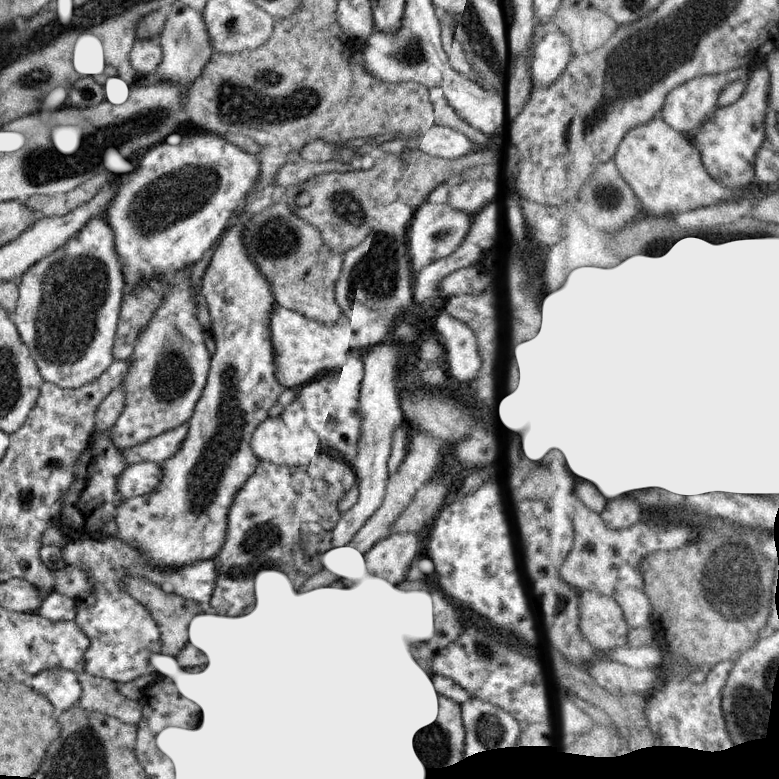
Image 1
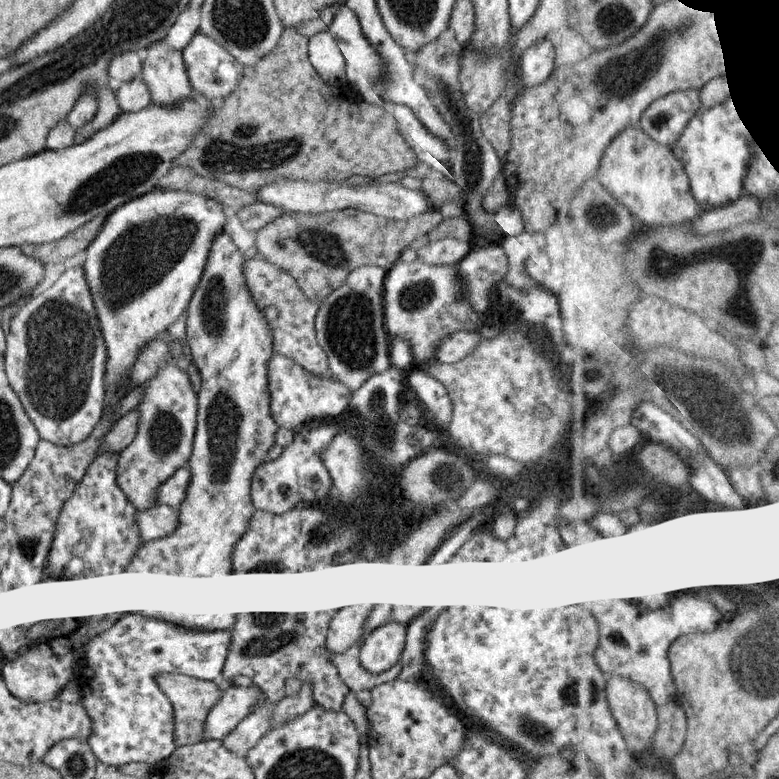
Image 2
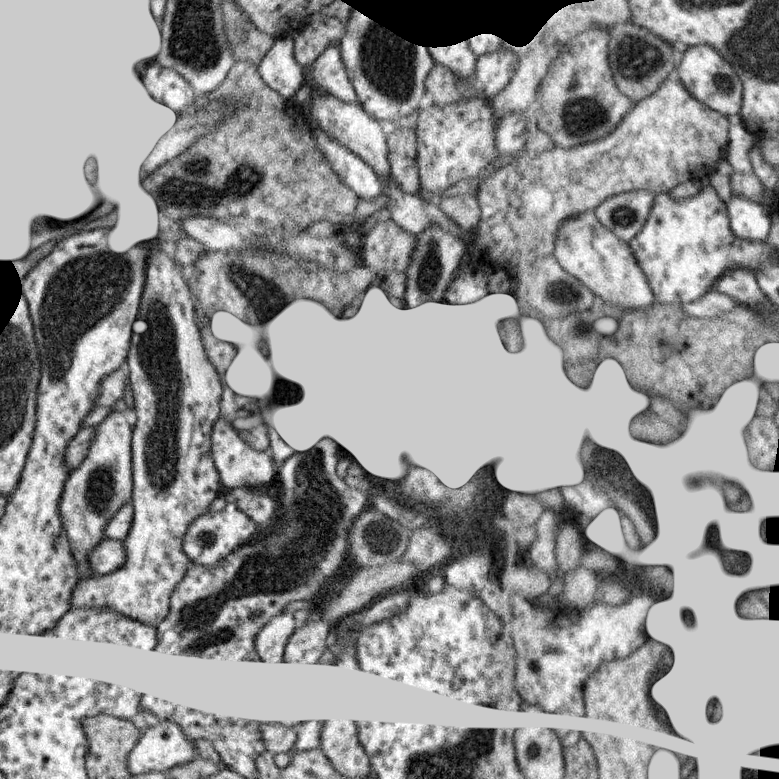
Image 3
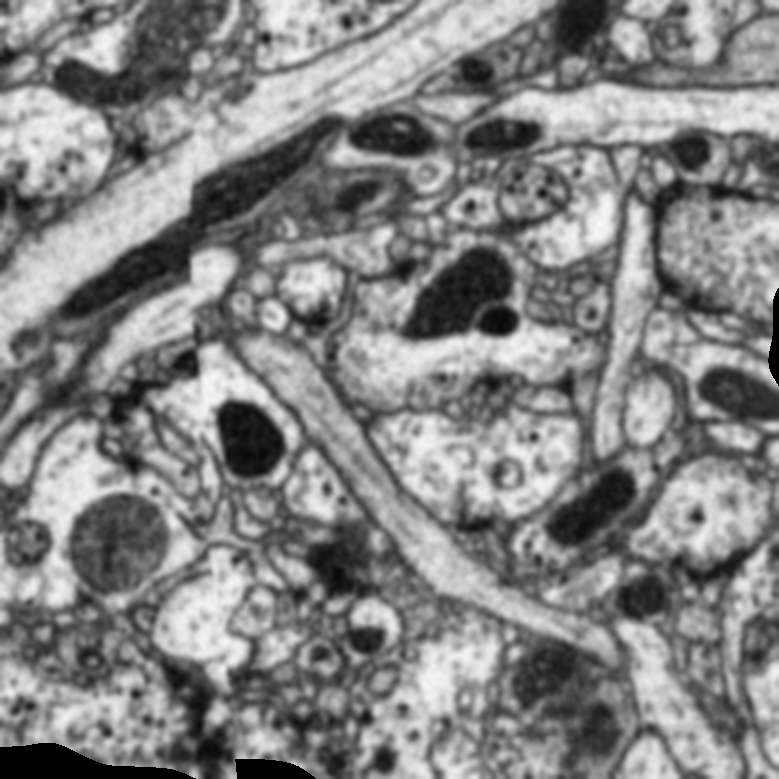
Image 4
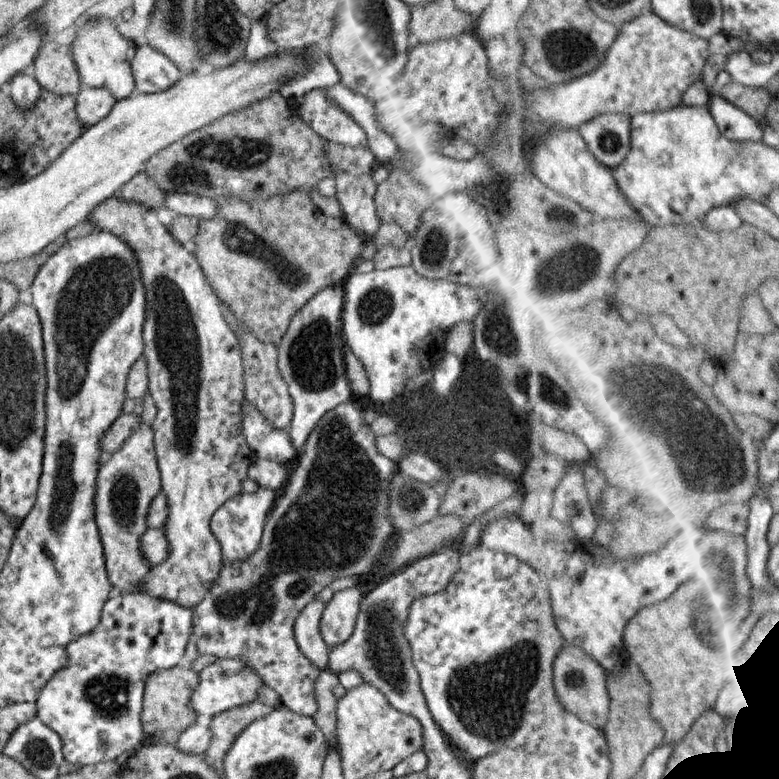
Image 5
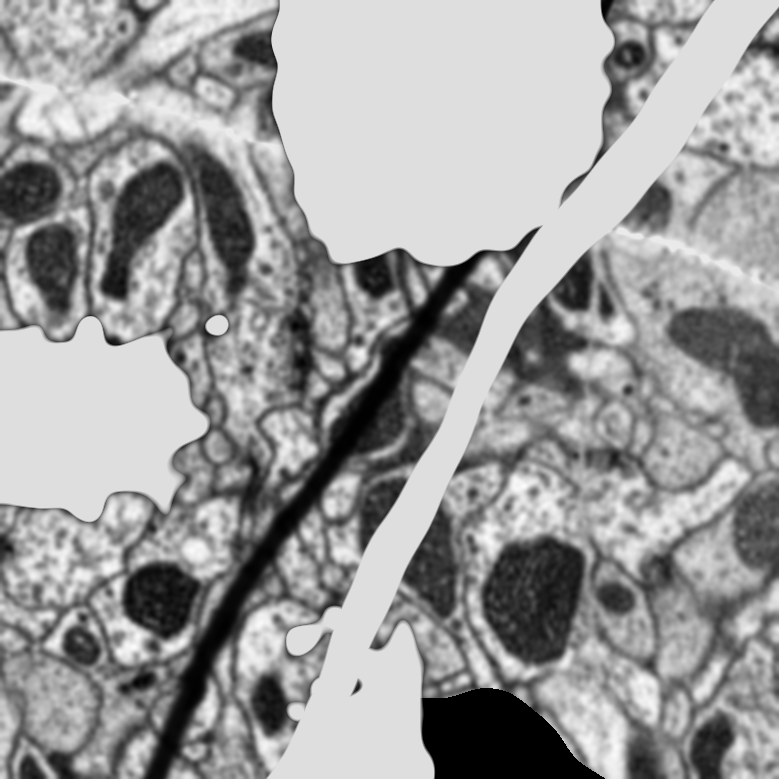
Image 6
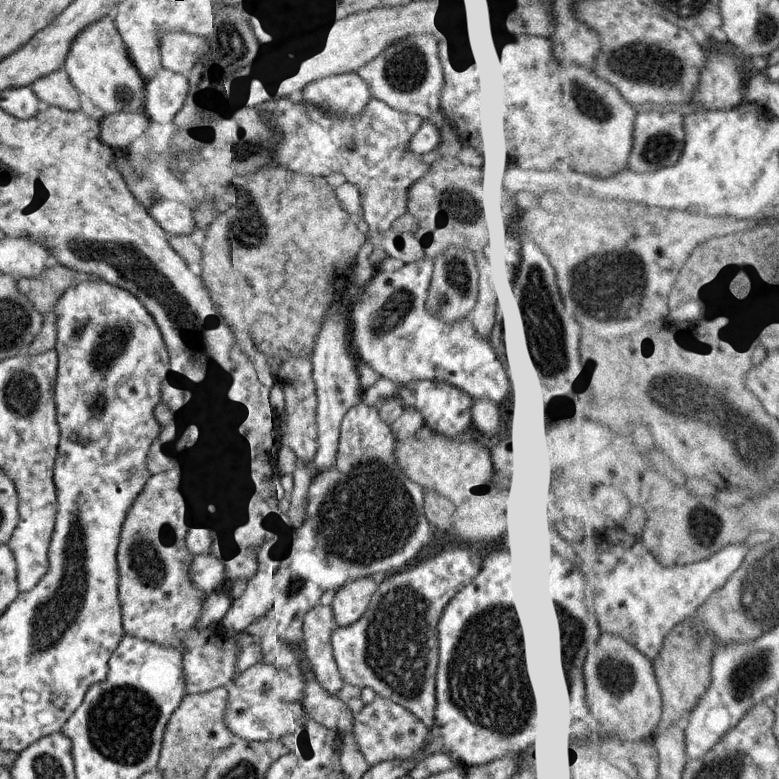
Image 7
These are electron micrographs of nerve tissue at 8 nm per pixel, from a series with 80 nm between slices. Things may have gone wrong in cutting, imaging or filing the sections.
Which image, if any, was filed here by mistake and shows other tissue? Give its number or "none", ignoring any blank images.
4

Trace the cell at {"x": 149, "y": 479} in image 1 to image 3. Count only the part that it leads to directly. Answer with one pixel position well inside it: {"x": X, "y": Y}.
{"x": 108, "y": 556}

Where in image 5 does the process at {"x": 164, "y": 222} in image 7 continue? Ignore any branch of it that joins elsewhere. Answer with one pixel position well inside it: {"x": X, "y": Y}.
{"x": 181, "y": 204}

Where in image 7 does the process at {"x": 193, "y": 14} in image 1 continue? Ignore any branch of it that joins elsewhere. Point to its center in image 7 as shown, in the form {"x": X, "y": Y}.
{"x": 96, "y": 63}

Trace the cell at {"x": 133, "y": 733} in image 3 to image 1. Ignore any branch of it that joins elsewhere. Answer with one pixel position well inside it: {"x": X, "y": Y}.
{"x": 178, "y": 619}

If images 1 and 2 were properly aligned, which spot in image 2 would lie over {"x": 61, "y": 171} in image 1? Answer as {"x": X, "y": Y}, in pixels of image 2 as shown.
{"x": 49, "y": 222}

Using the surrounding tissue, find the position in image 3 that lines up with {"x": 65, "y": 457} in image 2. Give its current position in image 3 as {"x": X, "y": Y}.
{"x": 0, "y": 487}

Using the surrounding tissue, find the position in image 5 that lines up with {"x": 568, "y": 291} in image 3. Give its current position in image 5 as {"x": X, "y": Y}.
{"x": 565, "y": 222}

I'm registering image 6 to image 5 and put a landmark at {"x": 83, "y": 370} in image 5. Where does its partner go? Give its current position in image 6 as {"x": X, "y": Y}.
{"x": 132, "y": 266}

